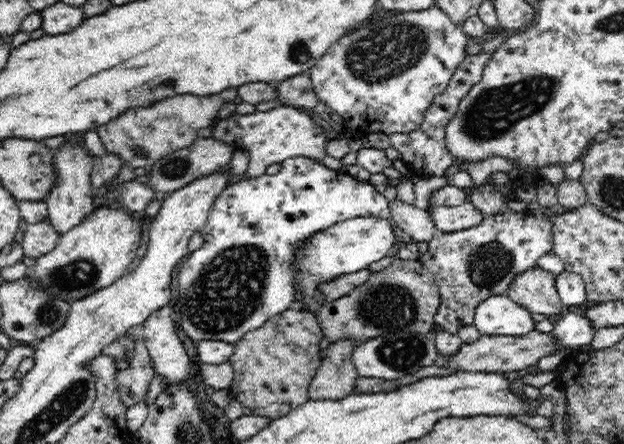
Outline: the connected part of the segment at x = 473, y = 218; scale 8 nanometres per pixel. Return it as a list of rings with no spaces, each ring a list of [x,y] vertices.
[[[467,202],[459,206],[433,206],[429,209],[439,233],[458,232],[479,227],[483,223],[483,213],[475,205]]]

